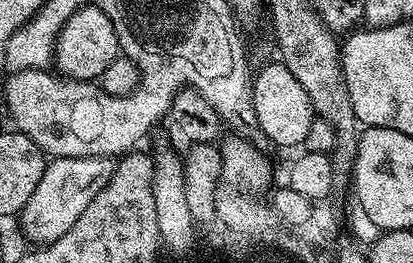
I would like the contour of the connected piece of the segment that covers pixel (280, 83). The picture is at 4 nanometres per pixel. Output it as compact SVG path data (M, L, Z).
M281 62L274 63L275 64L267 64L260 72L258 70L254 73L251 82L251 91L249 93L249 108L253 113L253 120L259 123L260 130L263 131L277 147L296 147L295 149L298 149L300 146L306 145L309 126L313 126L313 122L317 119L315 108L311 105L309 94L305 94L305 86L301 86L301 82L297 82L297 78L293 78L293 74L289 74L289 70Z

